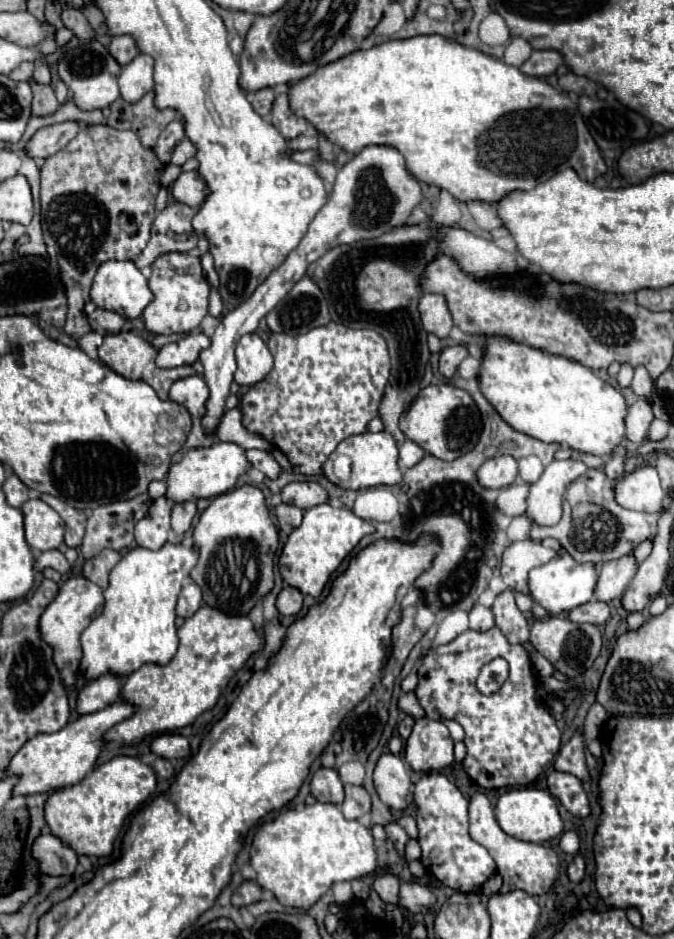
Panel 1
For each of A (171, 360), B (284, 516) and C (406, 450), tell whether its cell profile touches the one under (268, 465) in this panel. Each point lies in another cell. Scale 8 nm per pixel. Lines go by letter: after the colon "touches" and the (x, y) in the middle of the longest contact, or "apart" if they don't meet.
A: apart
B: apart
C: apart

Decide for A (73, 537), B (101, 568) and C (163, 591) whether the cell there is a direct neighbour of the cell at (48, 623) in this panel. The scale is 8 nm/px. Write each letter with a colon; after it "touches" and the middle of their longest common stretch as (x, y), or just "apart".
A: apart
B: touches (91, 581)
C: touches (86, 627)

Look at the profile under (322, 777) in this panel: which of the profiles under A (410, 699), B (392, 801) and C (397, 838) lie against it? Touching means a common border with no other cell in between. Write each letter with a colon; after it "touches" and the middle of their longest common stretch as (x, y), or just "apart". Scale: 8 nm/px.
A: apart
B: apart
C: apart

